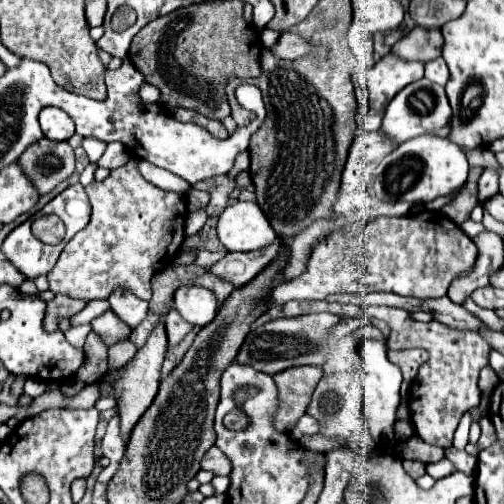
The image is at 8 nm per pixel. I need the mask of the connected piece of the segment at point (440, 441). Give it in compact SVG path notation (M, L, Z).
M369 307L363 309L369 317L377 317L389 323L391 337L386 345L392 350L421 347L429 353L429 361L419 367L419 373L409 391L409 413L415 425L415 433L429 445L449 447L453 443L453 433L459 425L461 415L479 403L481 391L477 389L479 369L489 363L489 353L493 347L485 341L479 331L461 331L453 329L439 321L417 323L403 309L391 307Z

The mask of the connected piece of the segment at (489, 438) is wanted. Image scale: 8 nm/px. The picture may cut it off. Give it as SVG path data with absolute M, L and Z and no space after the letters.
M483 417L483 419L479 421L479 425L481 425L481 436L478 443L479 451L481 451L487 447L491 447L493 443L497 443L497 433L495 433L493 423L491 423L487 417Z

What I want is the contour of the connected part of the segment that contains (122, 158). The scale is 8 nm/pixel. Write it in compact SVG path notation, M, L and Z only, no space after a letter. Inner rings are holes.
M113 141L113 143L107 145L107 149L101 155L101 159L97 161L97 165L105 167L105 169L115 169L115 167L125 165L129 159L131 159L131 155L129 155L127 147L121 145L121 143L117 143L117 141Z

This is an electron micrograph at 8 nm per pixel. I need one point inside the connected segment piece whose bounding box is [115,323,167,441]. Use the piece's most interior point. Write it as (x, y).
(138, 382)

